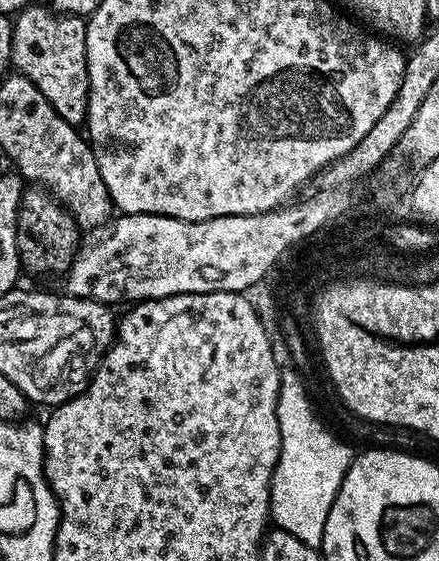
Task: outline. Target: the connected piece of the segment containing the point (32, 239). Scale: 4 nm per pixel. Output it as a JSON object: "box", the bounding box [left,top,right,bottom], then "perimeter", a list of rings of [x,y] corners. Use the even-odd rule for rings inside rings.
{"box":[16,184,79,274],"perimeter":[[[37,184],[23,189],[16,220],[16,248],[21,269],[30,274],[42,274],[45,270],[65,272],[70,269],[79,245],[78,226],[61,202]]]}

